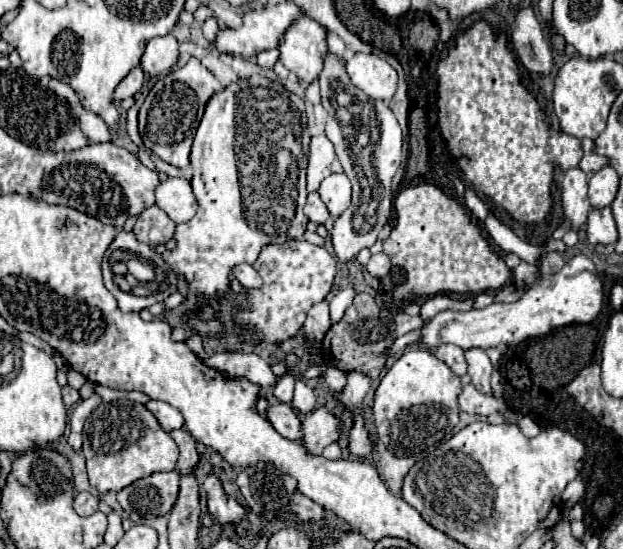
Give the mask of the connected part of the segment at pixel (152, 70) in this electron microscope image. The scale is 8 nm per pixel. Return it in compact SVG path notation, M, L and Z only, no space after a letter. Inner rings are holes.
M173 35L155 37L145 47L145 53L141 57L141 69L149 75L169 73L177 63L177 55L179 55L179 43Z

